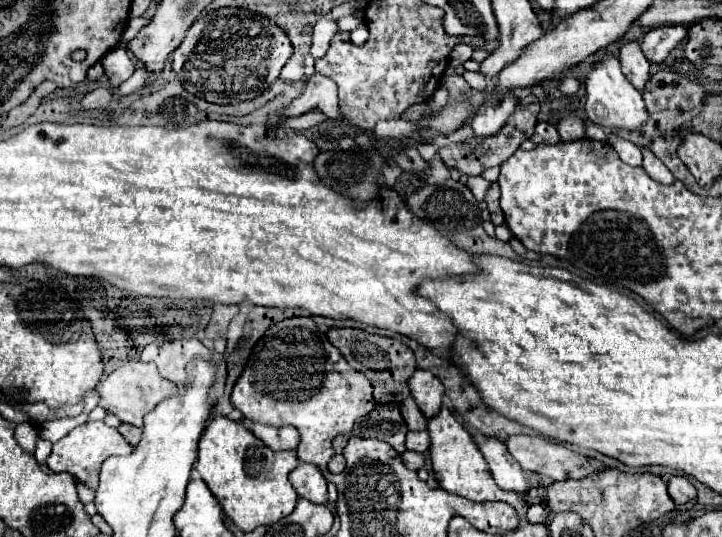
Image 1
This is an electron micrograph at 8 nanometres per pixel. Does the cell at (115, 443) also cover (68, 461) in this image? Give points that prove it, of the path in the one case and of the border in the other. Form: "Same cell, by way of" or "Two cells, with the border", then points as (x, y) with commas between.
Same cell, by way of (65, 458)

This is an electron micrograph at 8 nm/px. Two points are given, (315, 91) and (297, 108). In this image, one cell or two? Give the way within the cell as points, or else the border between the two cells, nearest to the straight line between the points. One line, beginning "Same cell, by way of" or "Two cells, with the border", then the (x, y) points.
Same cell, by way of (309, 102)

